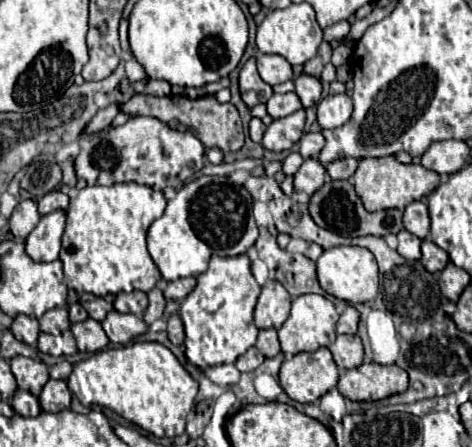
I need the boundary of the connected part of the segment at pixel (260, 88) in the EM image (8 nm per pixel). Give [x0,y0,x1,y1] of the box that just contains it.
[239,58,273,108]

